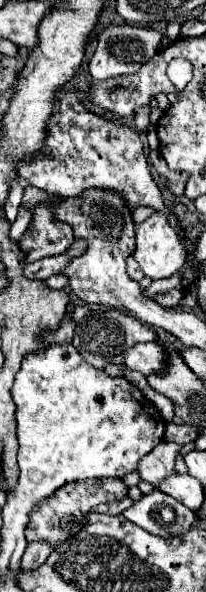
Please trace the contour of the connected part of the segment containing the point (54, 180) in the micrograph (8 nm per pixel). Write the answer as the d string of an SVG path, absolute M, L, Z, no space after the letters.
M76 92L58 96L40 156L34 162L20 164L18 172L22 180L52 196L72 198L88 188L108 188L120 192L130 208L152 206L154 210L168 210L150 174L140 136L128 126L118 126L86 110Z

